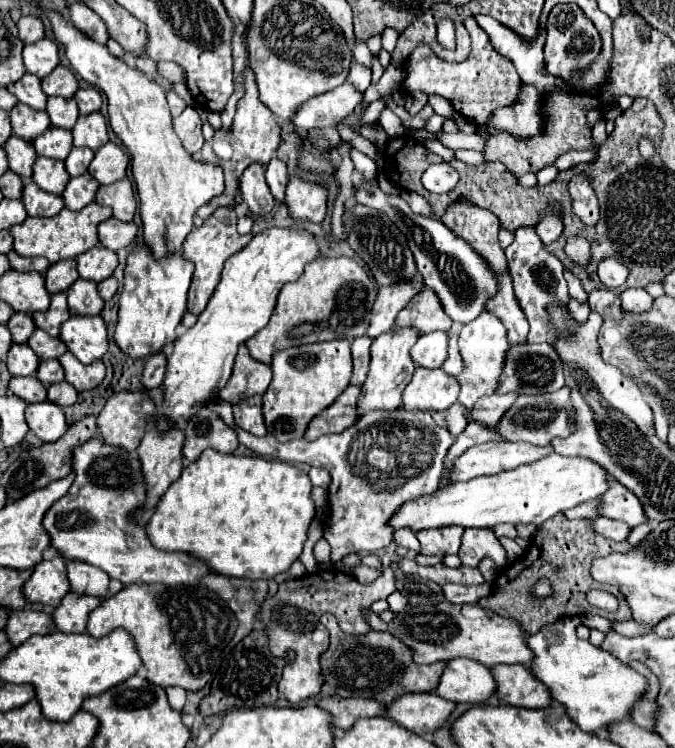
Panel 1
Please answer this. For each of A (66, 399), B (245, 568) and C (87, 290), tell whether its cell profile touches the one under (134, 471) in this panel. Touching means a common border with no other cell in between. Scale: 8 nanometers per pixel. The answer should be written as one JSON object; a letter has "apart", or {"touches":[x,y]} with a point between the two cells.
{"A":"apart","B":{"touches":[177,550]},"C":"apart"}

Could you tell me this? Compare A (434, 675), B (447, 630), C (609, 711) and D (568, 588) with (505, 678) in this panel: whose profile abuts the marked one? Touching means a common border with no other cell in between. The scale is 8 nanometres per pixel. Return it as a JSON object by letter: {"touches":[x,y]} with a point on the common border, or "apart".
{"A":"apart","B":{"touches":[510,663]},"C":{"touches":[542,683]},"D":"apart"}

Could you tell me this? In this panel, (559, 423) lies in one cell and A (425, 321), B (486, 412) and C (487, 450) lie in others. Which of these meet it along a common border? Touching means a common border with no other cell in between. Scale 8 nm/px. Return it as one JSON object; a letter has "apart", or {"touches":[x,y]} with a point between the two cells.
{"A":"apart","B":{"touches":[506,411]},"C":{"touches":[525,441]}}

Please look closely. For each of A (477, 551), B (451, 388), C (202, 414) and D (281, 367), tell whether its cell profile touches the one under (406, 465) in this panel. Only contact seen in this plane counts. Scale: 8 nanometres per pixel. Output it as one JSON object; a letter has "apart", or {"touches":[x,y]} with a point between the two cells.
{"A":"apart","B":{"touches":[416,409]},"C":{"touches":[237,435]},"D":{"touches":[274,437]}}

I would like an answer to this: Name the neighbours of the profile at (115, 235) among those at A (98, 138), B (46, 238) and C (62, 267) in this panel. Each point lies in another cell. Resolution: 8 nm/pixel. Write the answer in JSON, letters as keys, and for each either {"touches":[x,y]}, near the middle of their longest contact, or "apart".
{"A":"apart","B":{"touches":[97,229]},"C":"apart"}

